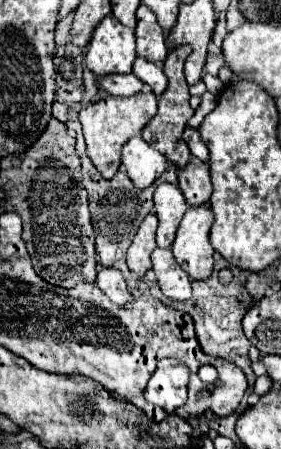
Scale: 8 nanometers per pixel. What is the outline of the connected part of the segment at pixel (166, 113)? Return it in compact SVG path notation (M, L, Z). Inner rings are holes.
M182 45L182 47L178 47L178 49L174 49L168 57L166 57L166 61L164 61L164 73L166 73L166 77L168 77L168 87L166 87L166 91L160 95L160 99L158 99L158 113L156 113L156 117L144 127L144 131L142 131L142 139L148 143L148 145L152 145L156 151L160 151L160 153L164 153L164 157L172 163L172 165L176 165L178 169L182 169L188 161L190 161L190 149L188 149L188 145L186 143L182 143L182 131L186 129L186 121L194 115L194 109L190 107L190 93L188 93L188 83L186 83L186 79L184 79L184 61L186 61L186 57L192 53L192 47L188 45Z

